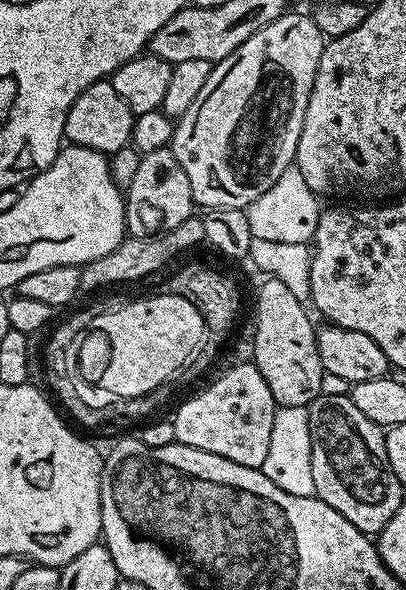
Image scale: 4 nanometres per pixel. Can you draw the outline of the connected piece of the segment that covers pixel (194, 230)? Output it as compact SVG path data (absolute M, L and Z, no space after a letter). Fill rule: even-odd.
M197 216L186 219L180 226L171 231L160 233L158 236L126 237L109 254L94 259L93 262L80 269L81 286L79 289L86 294L86 292L93 292L99 288L141 280L159 271L183 250L193 248L197 244L202 245L204 242L204 224L202 219Z

